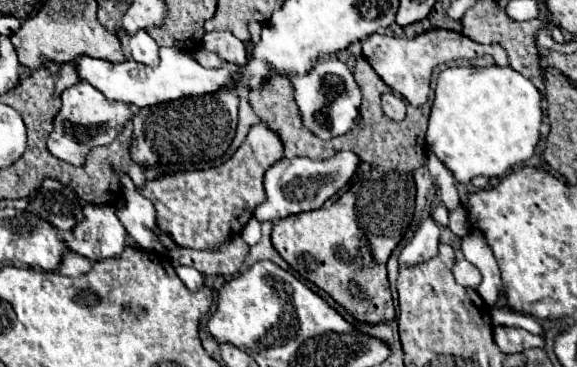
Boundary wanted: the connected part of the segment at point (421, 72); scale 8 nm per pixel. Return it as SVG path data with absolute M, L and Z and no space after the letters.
M430 29L414 39L374 33L362 41L362 55L392 91L402 93L404 99L416 107L426 103L432 71L434 71L434 67L438 67L442 63L456 61L456 59L474 59L480 55L492 55L496 65L500 65L500 67L508 65L508 55L500 45L482 45L482 43L468 39L462 33L454 33L454 31L446 31L446 29Z

